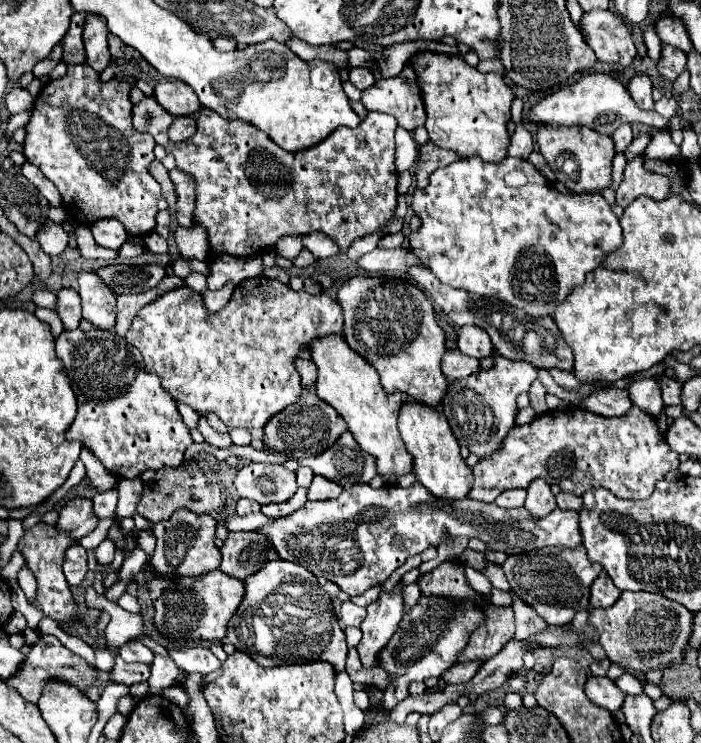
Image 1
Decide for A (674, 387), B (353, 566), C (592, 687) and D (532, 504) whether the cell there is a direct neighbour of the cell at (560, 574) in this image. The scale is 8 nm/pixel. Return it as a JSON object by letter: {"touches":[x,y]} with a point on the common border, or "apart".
{"A":"apart","B":{"touches":[545,547]},"C":"apart","D":"apart"}

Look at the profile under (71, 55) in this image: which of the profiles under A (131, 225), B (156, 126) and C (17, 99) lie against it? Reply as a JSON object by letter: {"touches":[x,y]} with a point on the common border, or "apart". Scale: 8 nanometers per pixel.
{"A":{"touches":[76,63]},"B":"apart","C":"apart"}

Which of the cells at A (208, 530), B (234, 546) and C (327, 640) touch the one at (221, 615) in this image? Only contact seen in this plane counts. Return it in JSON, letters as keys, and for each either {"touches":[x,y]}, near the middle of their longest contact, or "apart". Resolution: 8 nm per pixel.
{"A":{"touches":[184,576]},"B":{"touches":[229,575]},"C":{"touches":[235,611]}}

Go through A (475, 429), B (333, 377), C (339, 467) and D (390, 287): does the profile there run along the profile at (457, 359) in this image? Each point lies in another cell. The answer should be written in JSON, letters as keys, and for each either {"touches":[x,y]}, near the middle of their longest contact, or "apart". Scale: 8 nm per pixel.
{"A":{"touches":[463,377]},"B":"apart","C":"apart","D":{"touches":[441,369]}}

